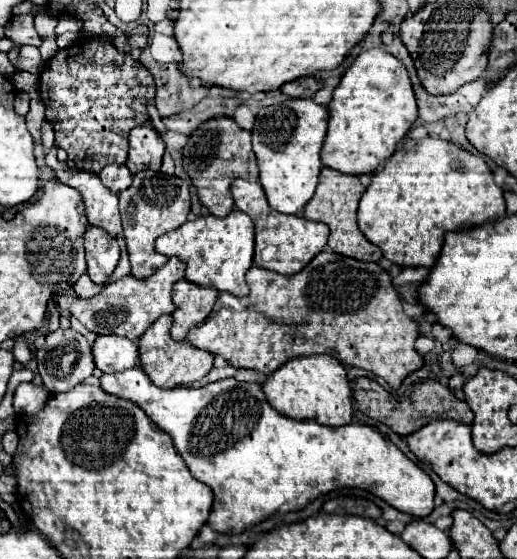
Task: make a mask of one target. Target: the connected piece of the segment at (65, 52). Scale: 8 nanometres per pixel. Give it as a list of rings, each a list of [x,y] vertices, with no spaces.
[[[105,39],[77,41],[75,45],[61,49],[45,63],[39,75],[39,97],[45,111],[53,113],[55,119],[47,119],[55,129],[55,145],[67,151],[67,165],[77,171],[99,173],[105,165],[123,165],[127,159],[127,135],[133,127],[145,125],[149,121],[147,103],[155,99],[153,75],[131,55],[115,51],[115,47]]]

